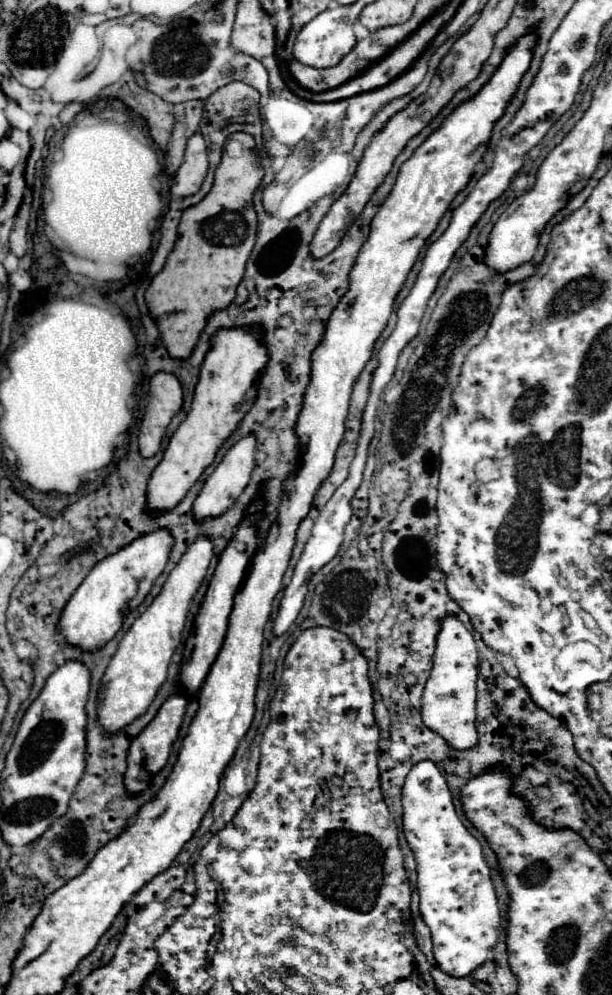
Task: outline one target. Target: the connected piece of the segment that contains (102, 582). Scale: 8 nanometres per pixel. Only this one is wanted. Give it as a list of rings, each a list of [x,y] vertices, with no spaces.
[[[157,531],[135,539],[131,545],[123,547],[115,555],[99,561],[71,595],[67,607],[63,607],[61,619],[57,623],[59,635],[63,635],[67,643],[79,647],[81,651],[99,651],[103,645],[107,645],[121,629],[123,617],[129,613],[129,609],[143,603],[151,585],[163,573],[171,547],[171,533]]]

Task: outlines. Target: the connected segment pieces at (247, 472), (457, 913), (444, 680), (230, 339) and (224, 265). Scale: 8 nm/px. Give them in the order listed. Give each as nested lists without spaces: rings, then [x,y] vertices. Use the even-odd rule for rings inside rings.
[[[249,435],[241,441],[237,441],[229,451],[227,455],[223,457],[223,461],[215,467],[215,471],[209,475],[209,479],[205,481],[201,493],[197,495],[195,503],[193,503],[193,519],[197,523],[201,523],[203,519],[211,519],[211,517],[219,517],[223,515],[223,511],[231,509],[235,499],[243,493],[243,489],[247,487],[249,483],[249,477],[251,477],[251,469],[255,465],[255,437]]]
[[[431,761],[413,765],[405,779],[403,831],[417,861],[421,917],[431,929],[435,959],[445,973],[465,977],[487,961],[499,937],[501,915],[481,845],[459,821],[445,777]]]
[[[445,617],[437,635],[437,649],[433,657],[433,669],[423,691],[423,723],[441,735],[447,743],[459,743],[459,731],[463,723],[475,719],[475,681],[477,681],[477,647],[473,635],[455,617]]]
[[[221,329],[211,339],[211,349],[201,365],[199,383],[191,411],[177,427],[163,453],[161,463],[155,467],[147,485],[147,513],[159,517],[165,511],[177,507],[187,491],[195,485],[201,473],[213,463],[219,447],[243,421],[243,415],[251,409],[257,395],[259,373],[267,363],[267,349],[261,343],[261,331],[257,329]]]
[[[249,133],[229,135],[245,149],[239,157],[227,151],[215,171],[211,191],[193,207],[183,211],[179,223],[179,239],[169,253],[159,275],[153,277],[145,291],[145,303],[151,319],[157,323],[163,345],[175,359],[187,359],[195,349],[209,315],[229,307],[235,299],[237,285],[243,279],[245,263],[253,251],[257,235],[257,215],[253,211],[253,193],[261,183],[263,167],[255,153],[255,139]]]

